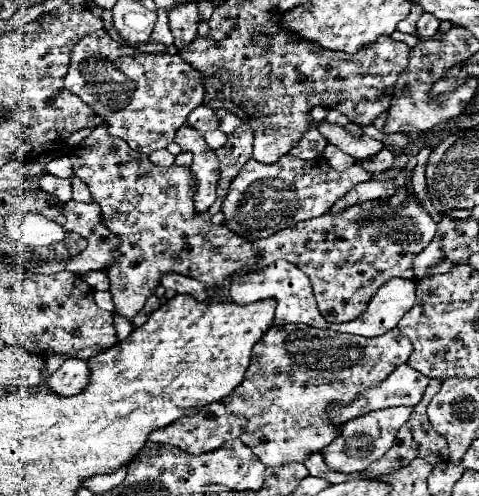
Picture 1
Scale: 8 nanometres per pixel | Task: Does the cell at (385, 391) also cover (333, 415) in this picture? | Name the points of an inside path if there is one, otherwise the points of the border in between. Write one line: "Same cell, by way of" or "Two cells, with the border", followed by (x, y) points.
Same cell, by way of (365, 409)

